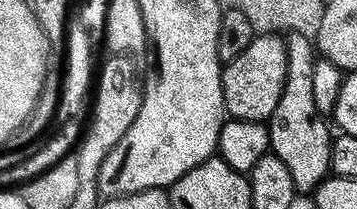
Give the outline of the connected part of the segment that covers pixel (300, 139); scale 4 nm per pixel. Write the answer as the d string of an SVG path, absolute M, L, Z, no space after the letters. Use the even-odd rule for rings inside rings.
M291 34L286 39L286 80L280 93L280 101L276 101L276 109L270 115L270 151L280 161L284 161L288 173L292 177L295 192L314 192L331 174L330 144L332 127L327 116L316 109L316 101L312 97L312 69L316 58L316 47L311 39L303 35Z

